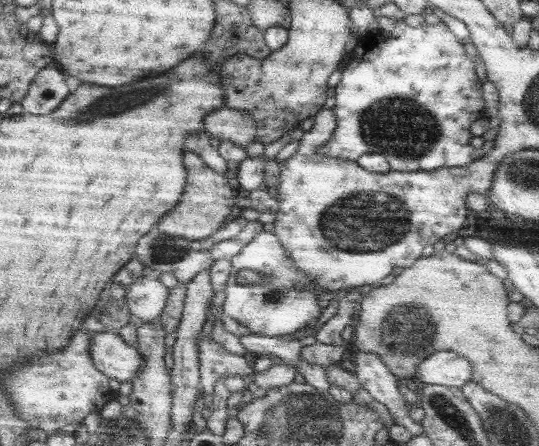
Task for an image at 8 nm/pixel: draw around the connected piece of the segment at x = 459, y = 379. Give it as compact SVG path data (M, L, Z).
M438 351L418 367L418 385L462 389L466 383L472 383L472 367L466 359L450 351Z

